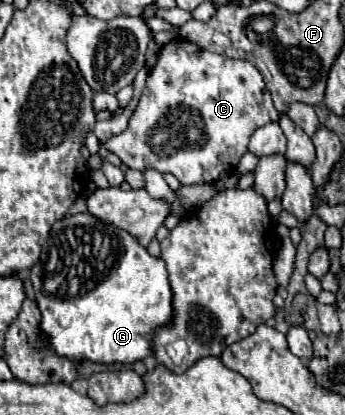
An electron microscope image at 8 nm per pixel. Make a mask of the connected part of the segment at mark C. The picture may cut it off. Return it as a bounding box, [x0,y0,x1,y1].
[103,39,279,185]

